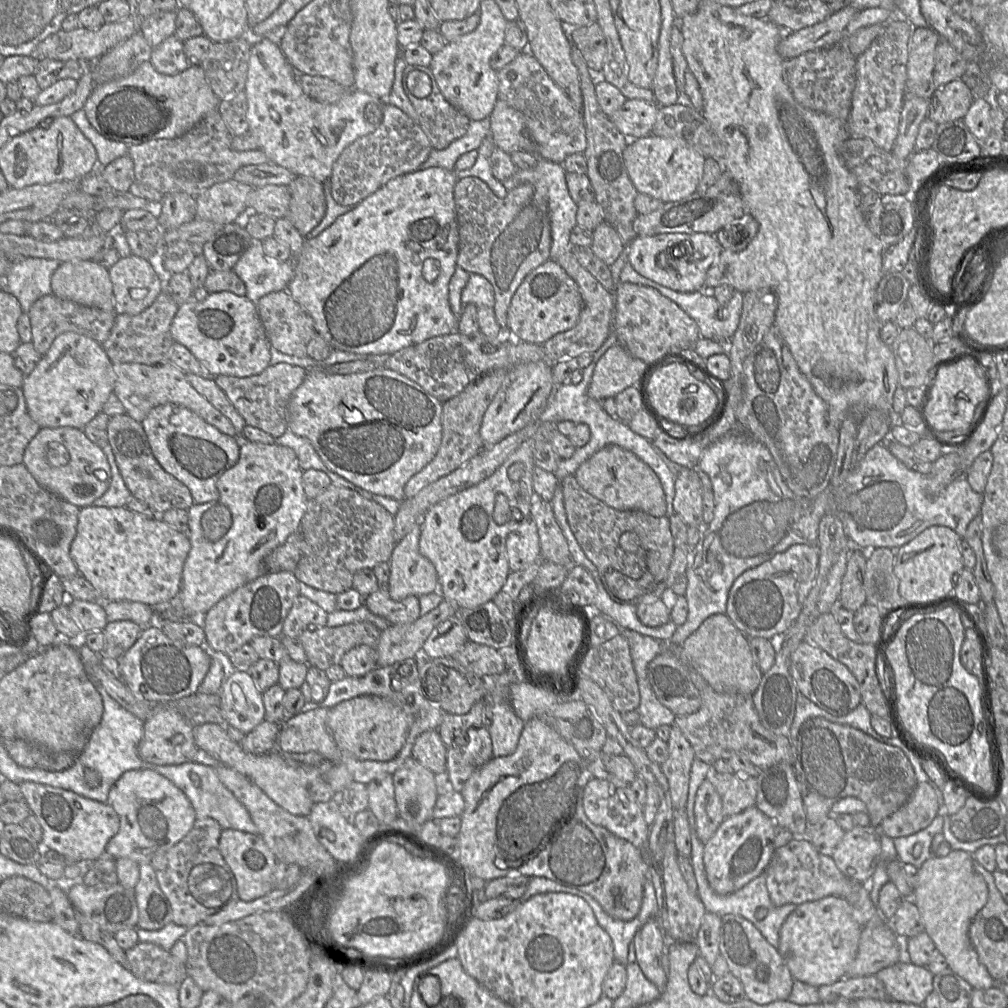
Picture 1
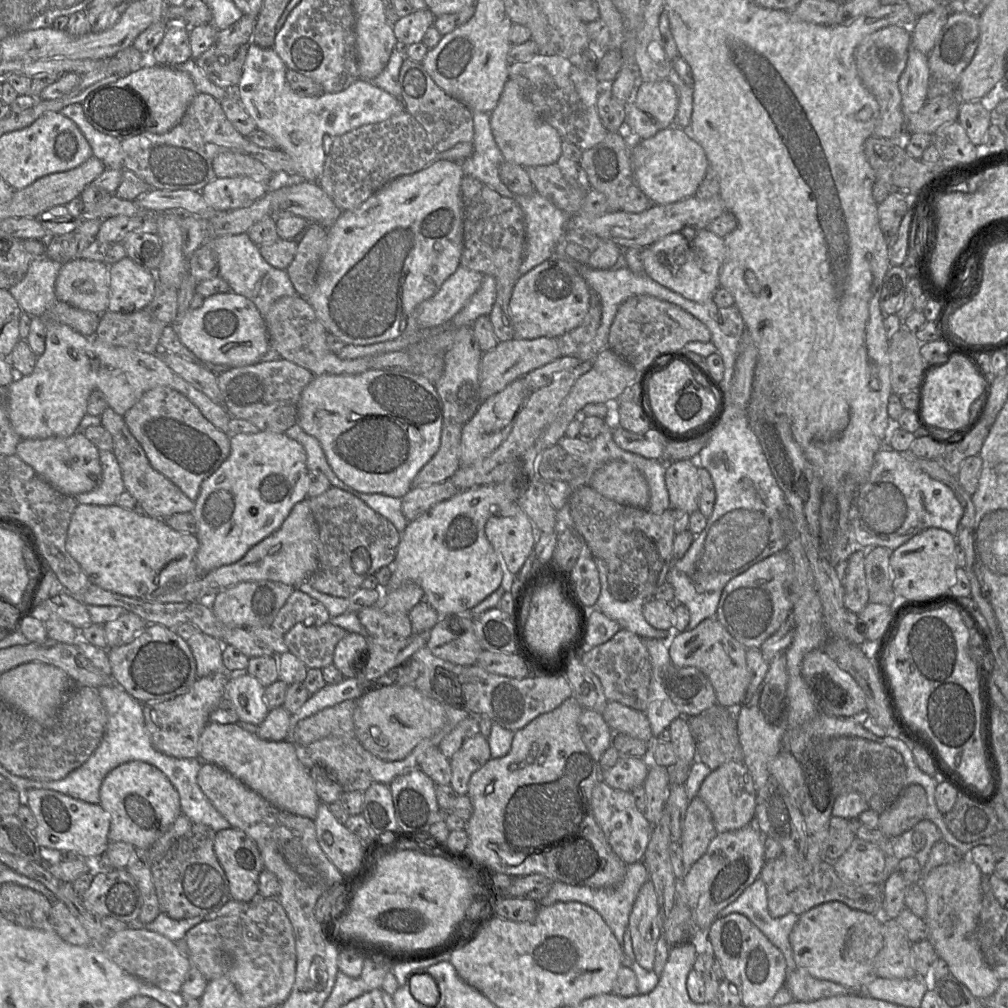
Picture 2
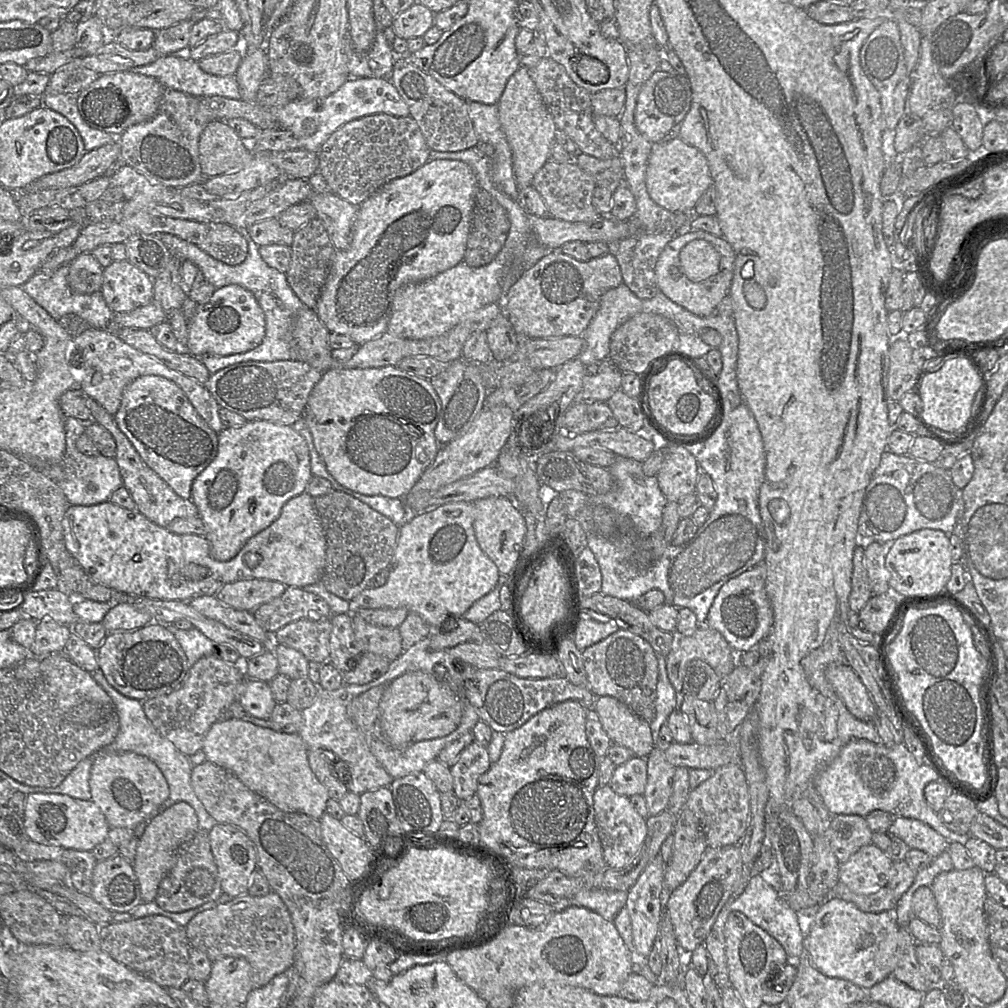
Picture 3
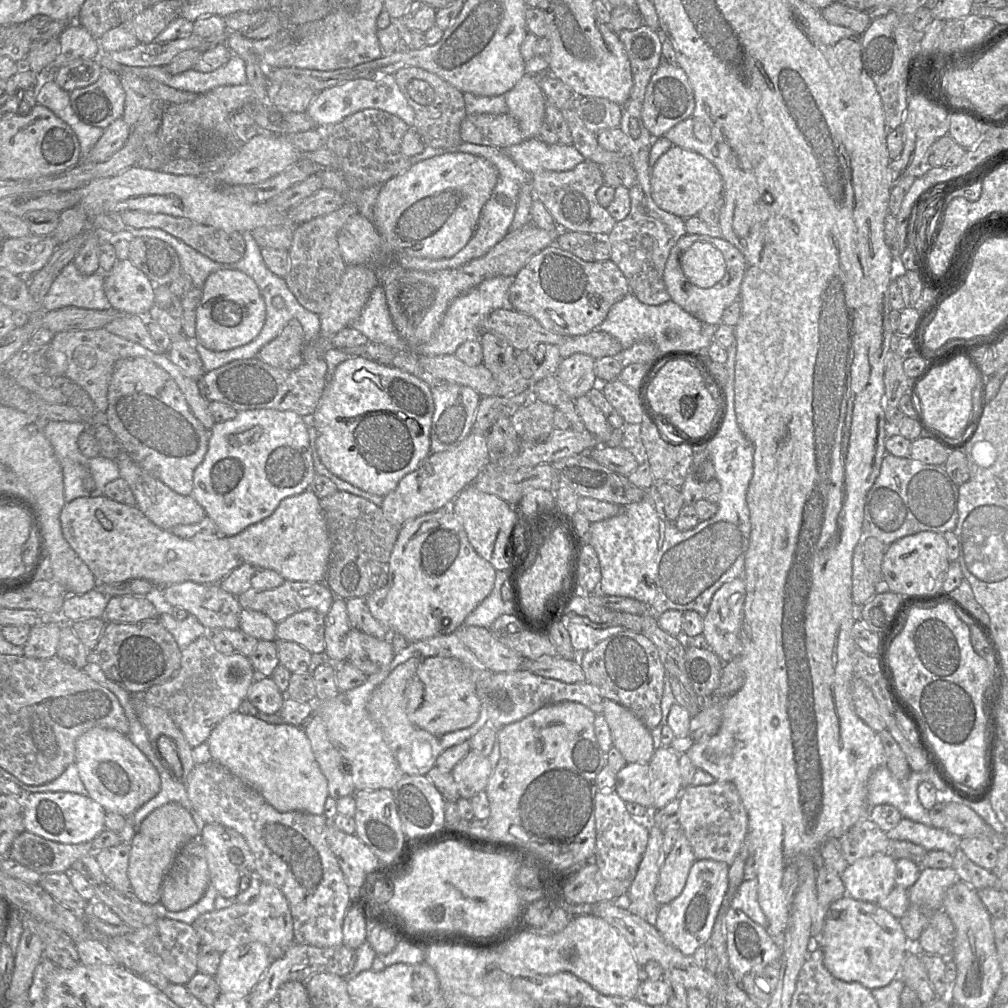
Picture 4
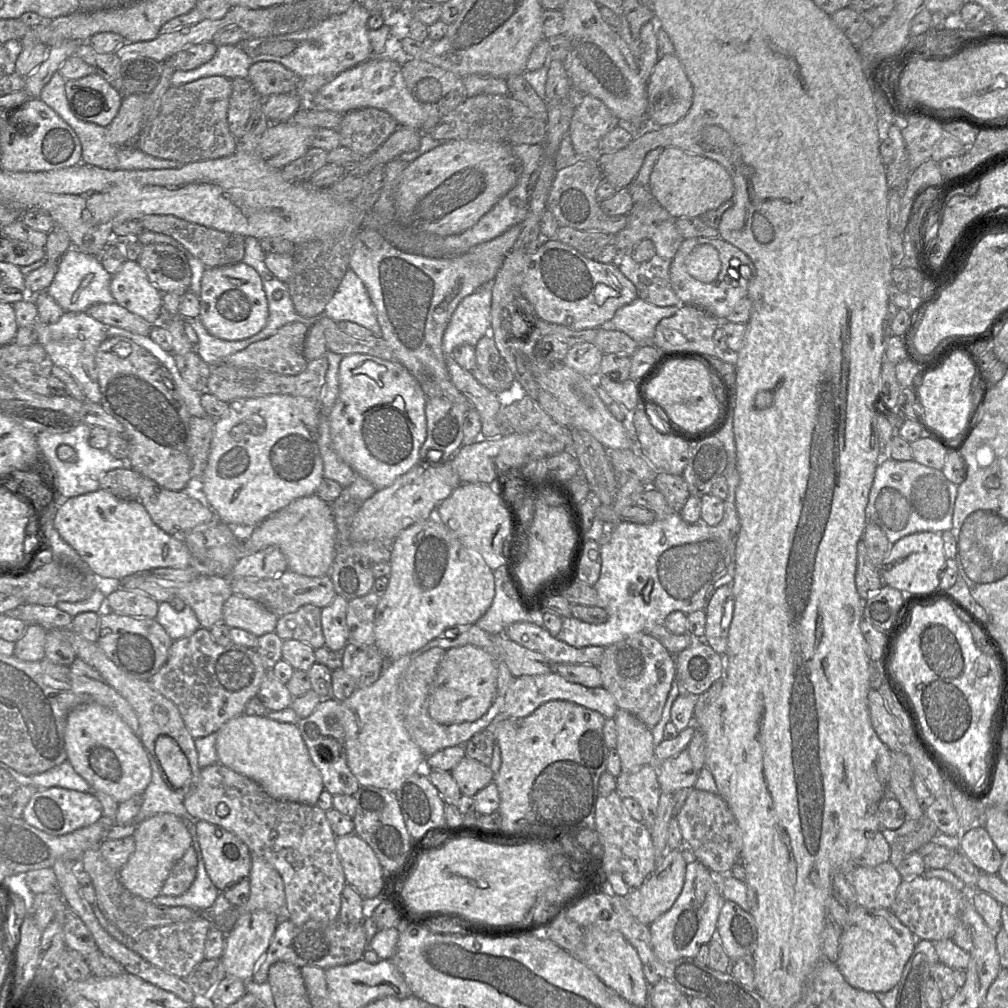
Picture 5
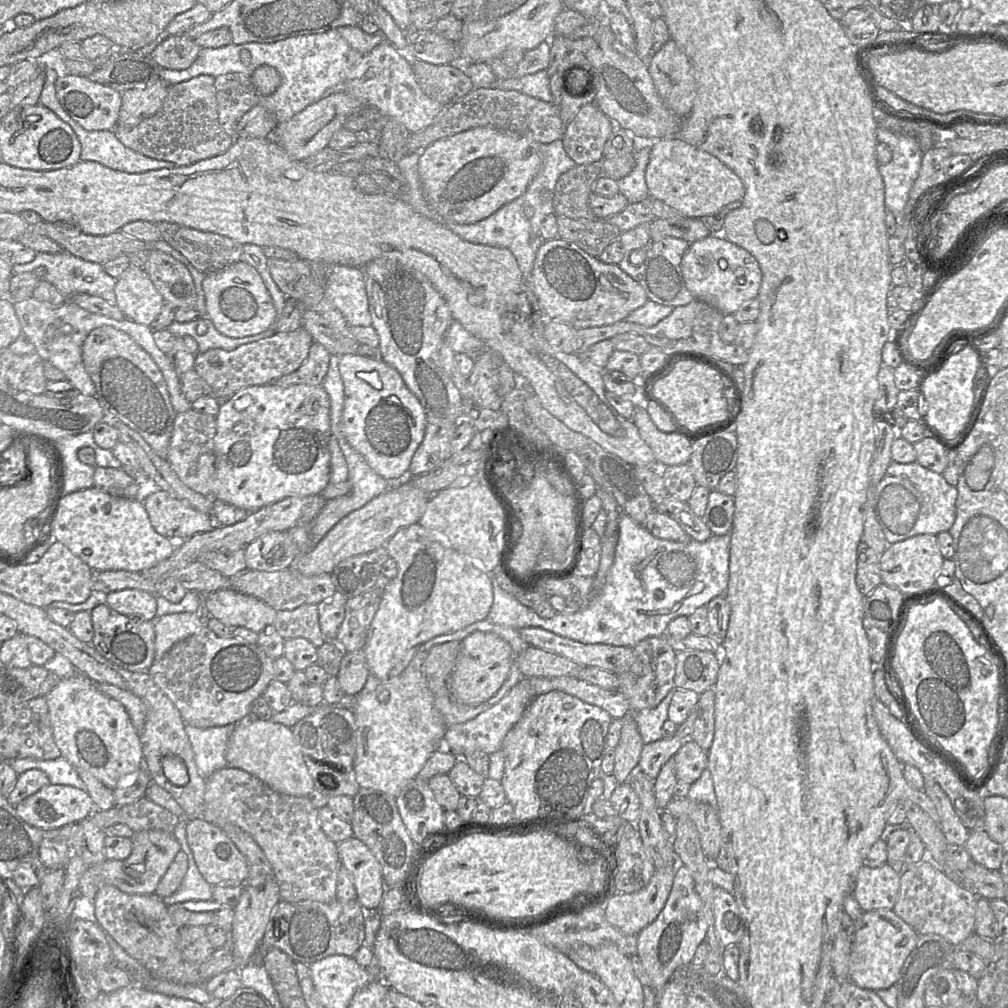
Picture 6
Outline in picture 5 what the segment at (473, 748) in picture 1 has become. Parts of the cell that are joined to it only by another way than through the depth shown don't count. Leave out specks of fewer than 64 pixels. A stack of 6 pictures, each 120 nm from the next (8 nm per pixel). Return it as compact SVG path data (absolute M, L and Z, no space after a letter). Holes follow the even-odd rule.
M465 756L451 771L460 792L464 796L474 797L494 779L489 766Z

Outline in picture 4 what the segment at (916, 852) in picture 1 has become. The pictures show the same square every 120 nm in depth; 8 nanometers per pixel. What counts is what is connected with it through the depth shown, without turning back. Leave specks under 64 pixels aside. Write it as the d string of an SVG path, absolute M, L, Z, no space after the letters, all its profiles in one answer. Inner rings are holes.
M902 818L898 825L889 830L889 840L904 840L922 846L927 851L945 851L954 855L959 848L960 837L954 836L945 829L935 828Z

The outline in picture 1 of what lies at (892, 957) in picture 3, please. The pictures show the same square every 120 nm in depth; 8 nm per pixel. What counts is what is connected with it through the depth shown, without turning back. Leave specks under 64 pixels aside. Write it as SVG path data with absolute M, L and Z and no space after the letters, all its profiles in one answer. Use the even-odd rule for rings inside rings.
M827 896L816 901L805 902L798 905L782 924L778 952L784 959L793 979L814 987L833 984L846 977L847 970L858 950L863 926L854 918L853 910L844 898Z

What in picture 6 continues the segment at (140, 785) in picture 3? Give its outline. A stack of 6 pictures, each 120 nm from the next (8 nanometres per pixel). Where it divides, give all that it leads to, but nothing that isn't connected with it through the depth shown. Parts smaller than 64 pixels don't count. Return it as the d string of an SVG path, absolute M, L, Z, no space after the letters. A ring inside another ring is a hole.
M78 673L72 677L60 679L47 695L47 706L54 741L62 756L73 767L90 772L111 789L115 789L124 777L144 767L140 734L132 725L126 709L119 701L102 693L96 683L86 675Z

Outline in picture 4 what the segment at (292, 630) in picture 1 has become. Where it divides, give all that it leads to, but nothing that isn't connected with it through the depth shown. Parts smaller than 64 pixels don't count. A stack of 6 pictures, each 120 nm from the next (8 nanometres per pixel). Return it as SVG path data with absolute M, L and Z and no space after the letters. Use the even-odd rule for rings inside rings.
M285 580L277 588L250 589L237 598L243 609L264 613L278 624L308 609L326 615L337 597L325 583Z

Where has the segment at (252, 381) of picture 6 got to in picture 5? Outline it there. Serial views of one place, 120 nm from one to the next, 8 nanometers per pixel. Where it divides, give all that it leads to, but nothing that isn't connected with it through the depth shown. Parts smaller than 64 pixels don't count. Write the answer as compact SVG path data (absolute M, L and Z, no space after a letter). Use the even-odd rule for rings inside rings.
M301 322L287 324L279 329L274 335L252 343L242 351L228 356L220 364L262 369L280 375L298 375L305 370L309 362L304 355L304 345L309 330L310 327Z

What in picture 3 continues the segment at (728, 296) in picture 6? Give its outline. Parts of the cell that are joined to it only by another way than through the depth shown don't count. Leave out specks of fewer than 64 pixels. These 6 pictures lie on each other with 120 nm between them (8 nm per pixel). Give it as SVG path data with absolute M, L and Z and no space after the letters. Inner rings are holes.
M685 229L679 232L675 237L667 243L663 251L659 255L655 264L655 276L656 282L660 292L662 292L667 298L691 313L700 316L708 317L716 312L716 307L720 301L727 295L729 295L729 289L731 286L733 273L734 273L734 261L735 252L731 245L722 236L717 237L709 232L698 229ZM692 240L705 240L709 242L720 255L719 271L710 278L694 283L691 282L684 273L682 273L682 266L680 263L679 254L681 249ZM672 266L680 268L680 272L677 277L672 277L670 274L670 268Z

